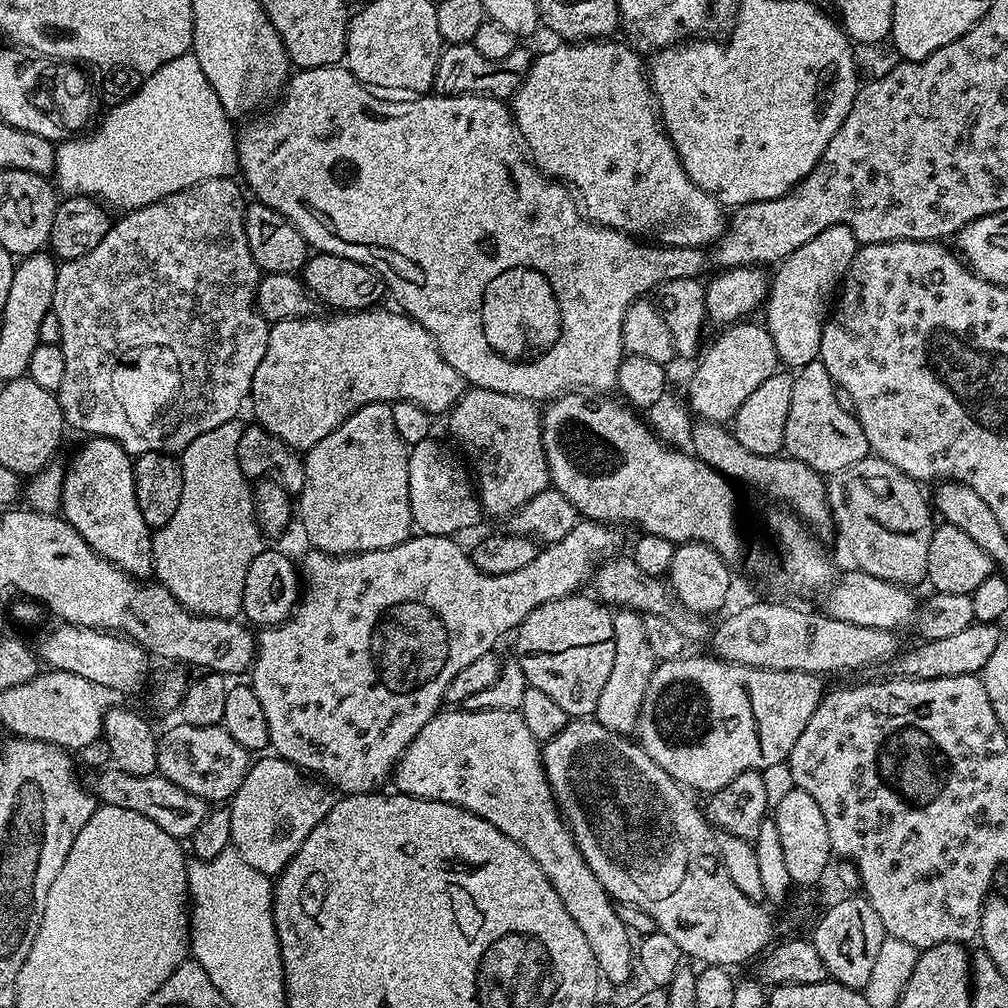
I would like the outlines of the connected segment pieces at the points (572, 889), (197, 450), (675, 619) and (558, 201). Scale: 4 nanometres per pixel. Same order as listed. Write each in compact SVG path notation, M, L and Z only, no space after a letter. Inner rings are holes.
M441 710L422 728L418 738L410 742L402 758L396 763L394 773L395 791L405 796L417 796L423 800L450 802L462 810L470 810L470 814L478 814L490 822L490 826L498 826L506 838L514 838L538 866L542 866L542 874L550 878L550 886L558 890L558 898L562 898L562 906L570 913L570 918L578 922L578 930L586 937L590 950L594 950L594 958L600 967L600 975L612 984L624 984L634 976L634 940L627 926L619 918L617 905L608 891L594 878L594 870L586 866L586 858L578 850L568 829L568 821L564 819L556 799L552 793L550 782L544 773L544 758L541 741L530 734L526 722L519 711L510 710Z
M239 419L222 422L206 434L198 434L179 453L182 498L174 518L152 534L155 579L182 607L199 616L223 620L239 617L246 570L266 550L266 536L256 518L254 492L242 474L242 466L238 466L238 441L243 429Z
M627 555L619 556L605 559L594 573L594 585L596 584L597 592L595 592L595 595L605 605L611 606L616 610L631 610L649 616L666 618L666 622L672 623L678 629L678 634L682 634L682 638L686 642L704 639L704 641L707 641L709 639L709 621L705 617L698 616L696 613L688 612L684 609L676 601L676 595L672 593L671 588L668 587L661 577L646 574Z
M344 66L293 71L275 105L277 108L249 119L243 125L245 128L238 132L238 168L241 173L244 171L243 183L250 192L252 187L256 195L253 197L259 203L281 212L316 252L329 252L373 268L384 280L384 287L390 296L400 303L397 304L399 311L411 316L429 332L434 342L438 342L442 358L446 358L446 362L450 362L450 366L454 366L454 370L458 370L458 374L462 374L471 387L498 390L502 394L514 394L533 402L547 401L569 390L611 393L616 388L618 366L626 355L624 344L620 341L626 310L637 298L651 293L666 279L665 273L644 272L645 245L626 232L580 221L582 212L573 193L563 183L545 176L526 159L518 143L512 113L505 101L474 95L420 94L415 98L384 98L388 100L379 100L376 96L379 95L361 84L360 79Z

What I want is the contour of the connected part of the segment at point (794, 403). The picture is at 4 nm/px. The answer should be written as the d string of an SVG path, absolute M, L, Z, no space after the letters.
M819 359L799 369L792 381L794 395L790 398L790 414L786 418L783 446L787 455L806 462L806 466L821 474L846 470L846 466L854 466L854 462L869 456L868 439L862 426L849 409L848 412L844 409L845 401L838 386Z

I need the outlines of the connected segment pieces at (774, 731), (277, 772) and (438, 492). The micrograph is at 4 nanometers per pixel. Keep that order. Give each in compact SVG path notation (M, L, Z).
M688 654L678 660L666 660L657 663L654 674L650 678L650 686L646 690L646 698L642 702L638 725L638 743L640 747L646 750L646 754L650 754L650 758L654 758L654 762L658 762L658 766L662 766L662 770L666 770L666 774L670 774L670 778L677 780L685 789L691 790L693 793L704 792L703 794L722 790L722 786L734 782L734 778L738 778L738 774L743 772L763 770L775 764L785 763L788 755L794 750L794 742L798 742L802 730L806 730L806 722L810 722L814 710L818 710L820 700L826 691L826 685L820 681L823 679L815 672L775 672L774 670L751 668L741 664L726 664L719 658L711 659L706 656Z
M259 757L249 765L246 778L229 803L231 845L260 873L276 876L301 848L314 826L330 812L336 796L323 781L306 775L288 760L266 757Z
M436 438L411 445L408 454L410 510L413 525L425 536L455 537L460 534L456 532L466 531L482 517L473 477L461 457L453 452L446 445L439 444Z

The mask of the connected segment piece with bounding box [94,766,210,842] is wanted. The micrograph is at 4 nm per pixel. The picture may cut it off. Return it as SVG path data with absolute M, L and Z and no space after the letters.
M114 766L108 769L96 780L94 795L100 804L122 806L126 810L134 810L155 822L161 830L166 830L175 840L184 842L198 830L202 818L206 818L210 811L209 801L190 794L190 790L182 790L182 786L174 786L166 777L153 774L150 776L131 776Z

